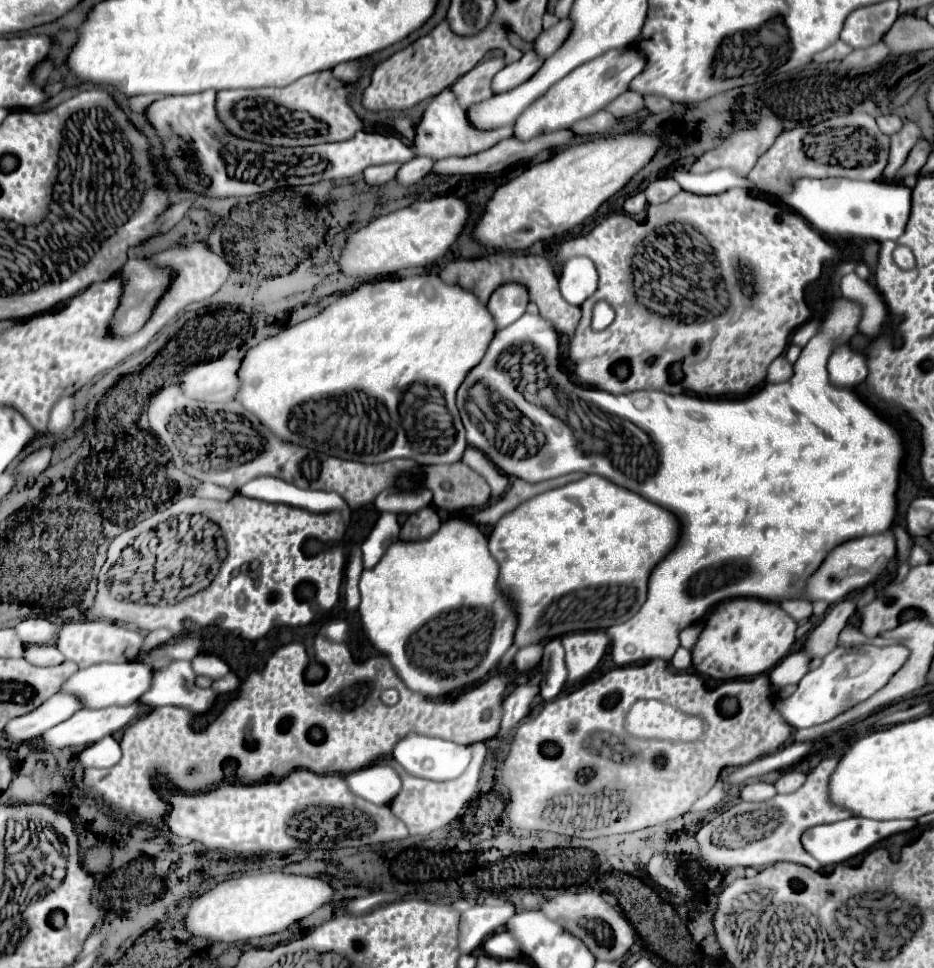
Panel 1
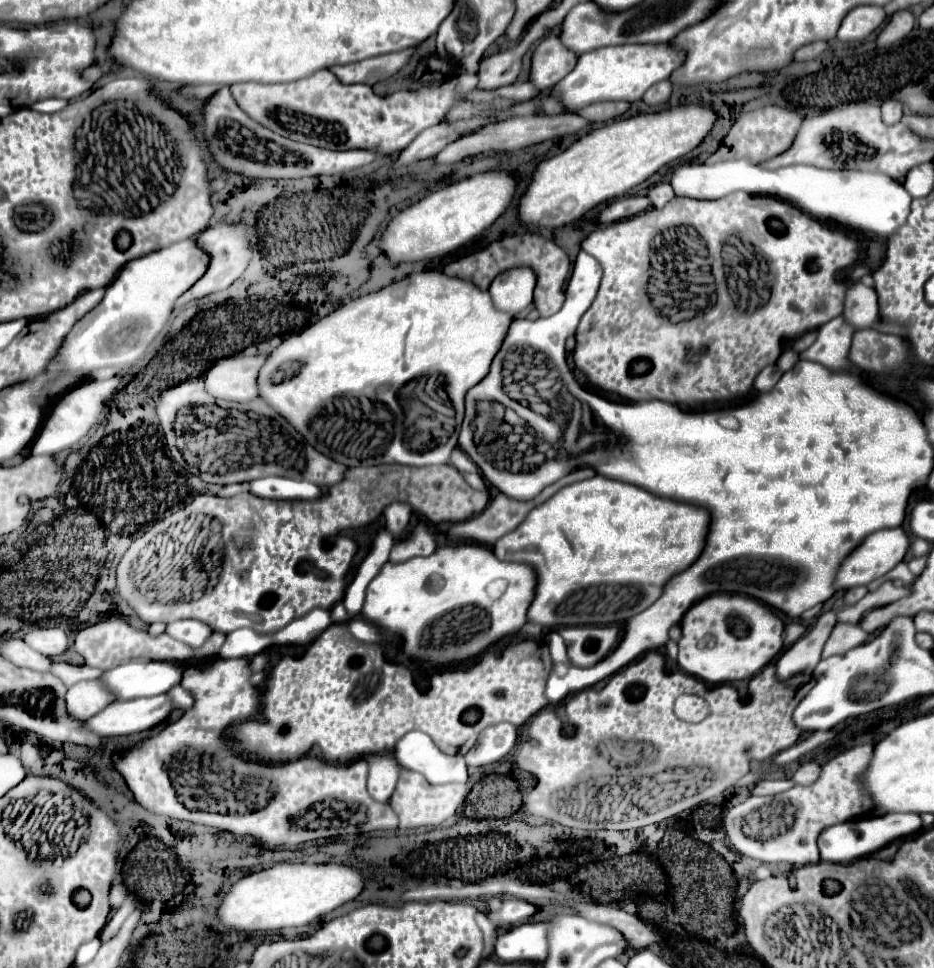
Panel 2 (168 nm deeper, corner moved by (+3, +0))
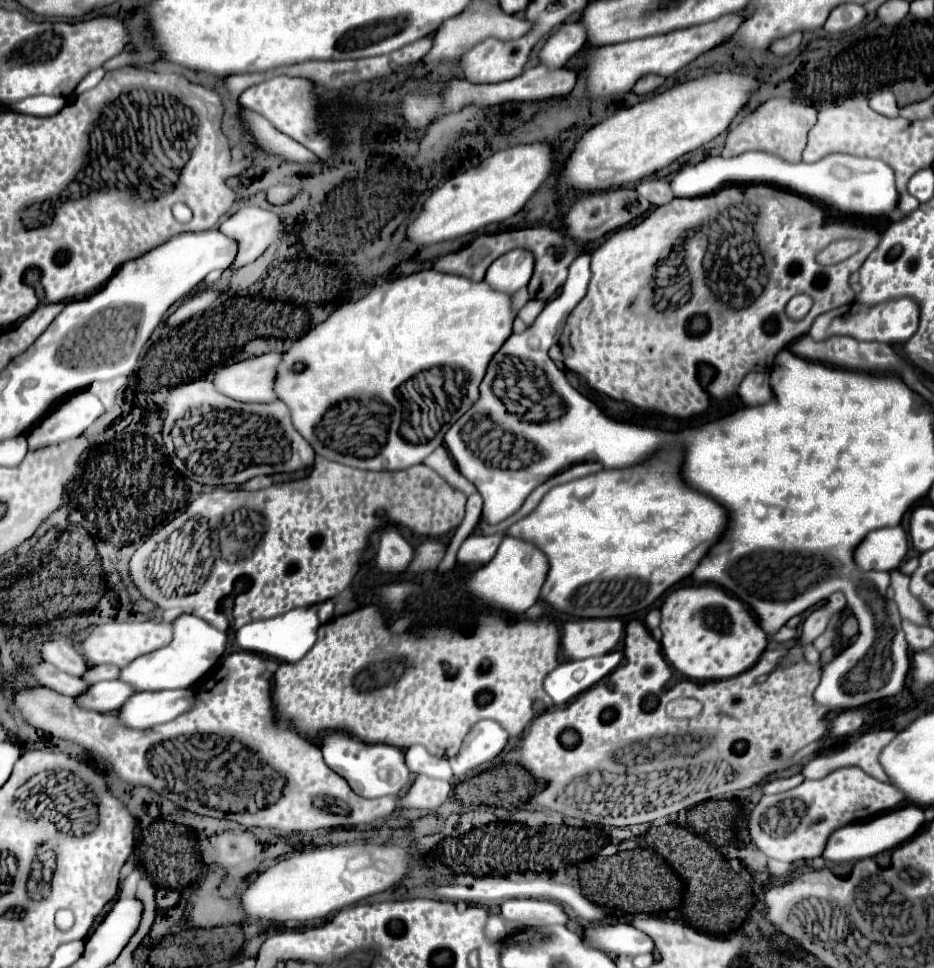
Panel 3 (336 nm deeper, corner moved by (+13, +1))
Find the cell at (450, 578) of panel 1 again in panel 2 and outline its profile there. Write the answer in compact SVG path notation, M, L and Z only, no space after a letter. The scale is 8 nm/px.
M447 544L437 548L427 558L383 564L381 572L367 586L361 618L375 624L381 632L401 638L405 656L445 668L477 658L495 642L515 636L525 624L525 614L533 600L535 584L537 582L531 566L501 562L495 558L491 548L483 544Z

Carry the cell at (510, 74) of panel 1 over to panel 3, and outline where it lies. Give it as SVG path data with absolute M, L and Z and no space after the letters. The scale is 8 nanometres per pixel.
M567 21L561 25L557 33L553 33L547 43L543 45L539 59L547 67L561 67L565 65L587 41L587 33L581 21Z

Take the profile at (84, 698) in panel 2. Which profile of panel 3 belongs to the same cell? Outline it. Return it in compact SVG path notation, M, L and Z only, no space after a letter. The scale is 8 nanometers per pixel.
M99 681L91 685L81 699L75 699L75 703L91 711L109 713L117 711L131 695L135 695L135 689L125 681Z

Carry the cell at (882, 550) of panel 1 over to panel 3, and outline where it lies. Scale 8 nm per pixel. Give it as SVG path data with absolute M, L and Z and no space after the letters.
M885 527L871 531L855 551L855 563L863 571L899 569L907 555L907 535L903 527Z

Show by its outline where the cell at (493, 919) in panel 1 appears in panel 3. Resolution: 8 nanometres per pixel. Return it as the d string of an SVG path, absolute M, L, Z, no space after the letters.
M509 899L501 903L501 913L509 921L523 921L529 925L567 925L569 915L559 903L547 899Z

